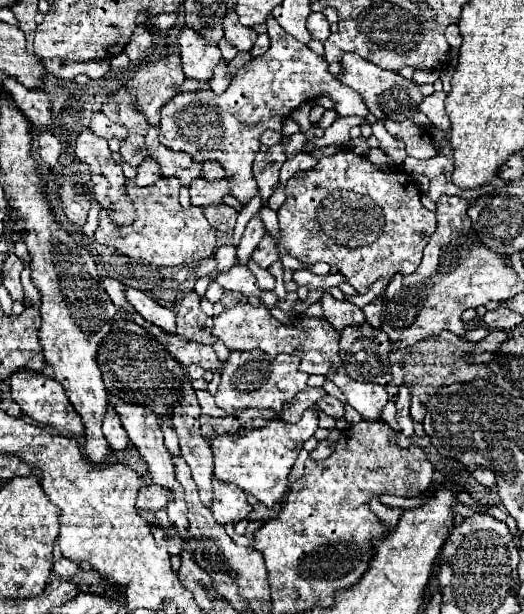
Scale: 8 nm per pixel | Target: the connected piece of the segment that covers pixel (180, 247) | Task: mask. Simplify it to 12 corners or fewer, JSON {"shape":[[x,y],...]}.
{"shape":[[150,201],[118,229],[100,211],[96,241],[140,263],[176,267],[212,257],[216,231],[202,207]]}

